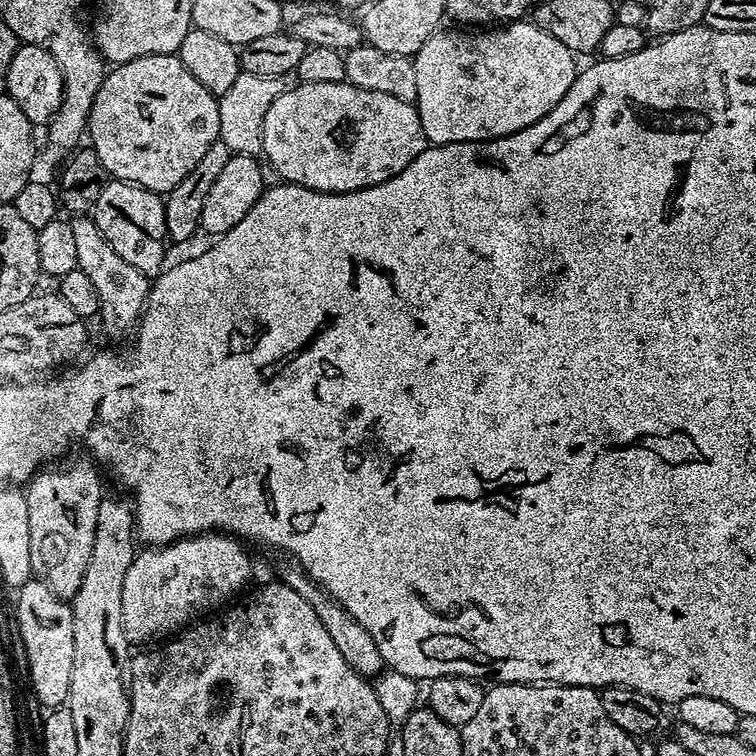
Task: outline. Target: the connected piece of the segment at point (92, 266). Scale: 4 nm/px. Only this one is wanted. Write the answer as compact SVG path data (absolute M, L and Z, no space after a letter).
M77 215L71 225L78 254L76 266L82 270L82 274L89 276L90 282L94 282L94 290L98 290L98 320L104 323L110 339L120 340L139 325L140 318L144 315L144 306L148 303L149 277L142 270L130 266L130 262L122 262L122 257L114 251L114 246L110 246L110 242L102 238L102 230L98 230L91 215Z

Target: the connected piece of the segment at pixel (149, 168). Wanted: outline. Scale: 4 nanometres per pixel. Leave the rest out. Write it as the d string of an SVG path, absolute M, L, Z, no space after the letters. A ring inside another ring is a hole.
M179 55L139 56L125 64L115 65L105 75L102 86L94 98L94 106L90 110L86 132L90 137L90 147L98 154L98 158L102 158L102 166L111 179L125 180L131 184L142 186L151 192L167 194L174 190L174 186L178 186L178 182L182 182L182 178L186 178L186 174L190 174L190 170L194 170L194 166L198 166L198 161L202 159L202 154L206 154L206 150L210 150L213 142L220 138L220 131L218 130L218 100L210 90L206 90L206 86L202 86L202 82L198 82L198 78L194 78L194 74L190 74L190 70L186 70L186 66L180 60Z

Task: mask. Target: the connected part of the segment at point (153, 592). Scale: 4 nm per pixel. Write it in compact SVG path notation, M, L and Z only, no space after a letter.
M201 534L137 551L130 570L126 570L126 582L122 582L122 626L129 645L148 644L151 640L163 641L191 625L197 618L227 605L235 592L243 593L252 576L252 560L243 546L239 539L228 534Z

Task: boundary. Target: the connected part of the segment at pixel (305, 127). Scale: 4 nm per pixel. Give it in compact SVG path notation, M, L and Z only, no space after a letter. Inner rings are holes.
M347 82L297 83L295 87L289 87L266 110L262 130L263 159L278 170L281 181L319 192L362 190L394 178L394 174L406 170L429 147L420 115L411 100L394 98L394 94L382 94L378 90L362 90Z

